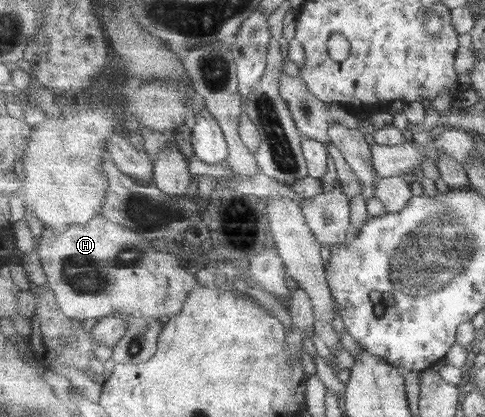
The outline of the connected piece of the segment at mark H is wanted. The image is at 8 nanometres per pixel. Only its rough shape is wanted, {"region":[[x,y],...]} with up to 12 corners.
{"region":[[103,215],[37,253],[75,320],[172,318],[201,287]]}

